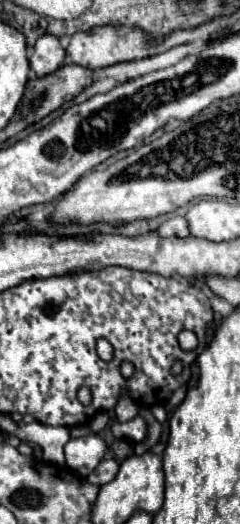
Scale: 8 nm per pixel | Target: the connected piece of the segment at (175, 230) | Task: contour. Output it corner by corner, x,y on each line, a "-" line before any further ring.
170,217
168,221
164,221
160,225
158,235
162,235
162,237
188,237
190,235
188,221
184,217

